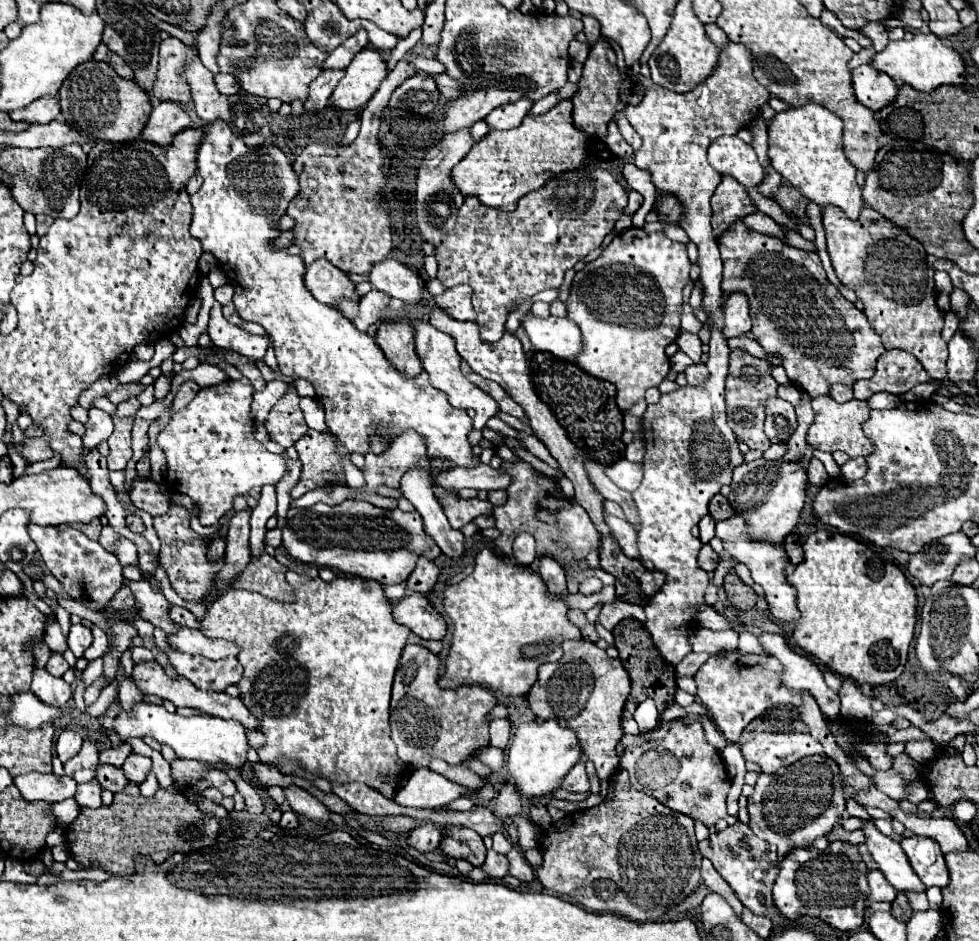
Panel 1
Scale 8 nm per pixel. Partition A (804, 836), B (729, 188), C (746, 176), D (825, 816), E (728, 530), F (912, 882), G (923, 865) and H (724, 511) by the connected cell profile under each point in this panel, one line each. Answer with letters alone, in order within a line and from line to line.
A D
B
C
E
F
G
H

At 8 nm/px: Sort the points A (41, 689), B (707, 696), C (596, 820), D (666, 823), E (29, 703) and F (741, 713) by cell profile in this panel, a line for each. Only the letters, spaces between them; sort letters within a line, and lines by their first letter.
A
B F
C D
E

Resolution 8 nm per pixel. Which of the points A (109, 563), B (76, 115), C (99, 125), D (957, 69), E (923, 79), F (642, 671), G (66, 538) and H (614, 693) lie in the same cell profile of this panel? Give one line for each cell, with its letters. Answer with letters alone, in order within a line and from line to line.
A G
B C
D E
F
H

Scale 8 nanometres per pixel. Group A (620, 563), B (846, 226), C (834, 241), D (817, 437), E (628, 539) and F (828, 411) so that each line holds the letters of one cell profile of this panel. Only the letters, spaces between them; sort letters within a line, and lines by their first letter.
A
B C
D F
E

